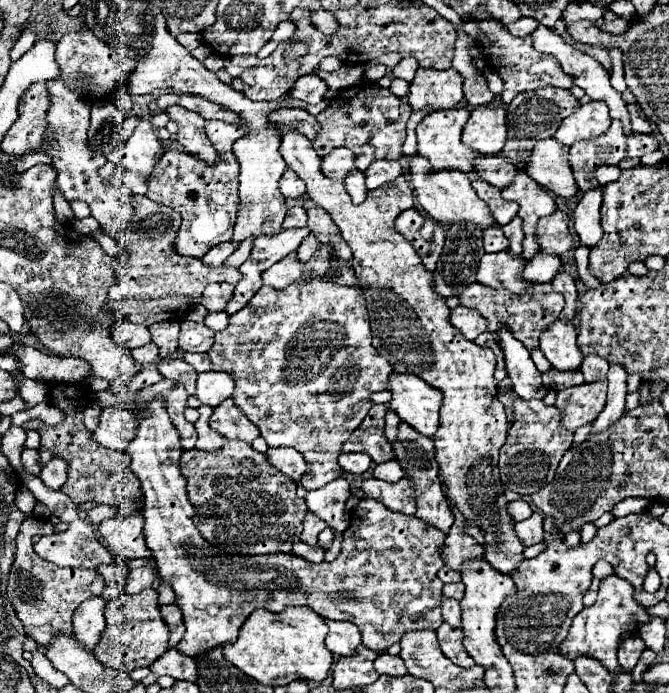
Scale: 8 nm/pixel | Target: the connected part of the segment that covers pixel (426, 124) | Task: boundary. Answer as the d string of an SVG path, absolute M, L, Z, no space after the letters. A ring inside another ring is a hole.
M453 108L453 110L435 110L419 122L419 126L417 126L419 154L429 158L429 162L433 164L435 170L443 170L443 168L453 168L453 170L461 170L461 172L473 170L471 160L477 156L477 152L461 142L461 130L463 130L467 118L469 118L467 108L461 108L461 110Z

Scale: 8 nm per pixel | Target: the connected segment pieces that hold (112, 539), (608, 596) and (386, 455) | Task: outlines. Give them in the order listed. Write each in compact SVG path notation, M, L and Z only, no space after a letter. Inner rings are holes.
M135 512L129 516L119 516L113 520L103 520L99 524L101 538L109 544L109 548L127 558L151 558L149 548L143 540L143 514Z
M609 576L609 578L601 580L597 602L589 608L583 608L573 618L569 634L561 642L561 654L567 656L569 660L575 660L579 656L595 658L609 672L613 672L619 666L619 662L615 662L615 656L617 656L617 646L619 646L621 634L637 632L641 628L641 624L647 620L649 620L647 610L643 606L637 606L637 602L633 600L633 586L629 586L629 582L621 580L619 576Z
M375 404L361 426L351 434L351 438L345 442L343 452L365 452L373 458L375 464L389 462L395 458L391 444L387 442L383 428L385 428L385 404Z

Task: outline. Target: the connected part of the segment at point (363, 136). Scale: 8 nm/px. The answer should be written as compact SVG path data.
M361 80L359 84L337 94L331 104L317 114L321 130L313 140L313 148L319 156L325 156L333 148L345 146L355 154L357 168L363 172L371 162L379 158L399 160L401 146L405 142L405 124L411 116L411 106L393 96L391 90L381 88L377 82Z

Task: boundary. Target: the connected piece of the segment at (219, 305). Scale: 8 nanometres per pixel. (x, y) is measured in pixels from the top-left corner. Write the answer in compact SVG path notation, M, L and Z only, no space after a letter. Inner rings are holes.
M221 282L221 284L209 284L203 290L203 298L201 304L209 310L209 312L221 312L225 310L225 304L231 300L233 294L233 284Z

